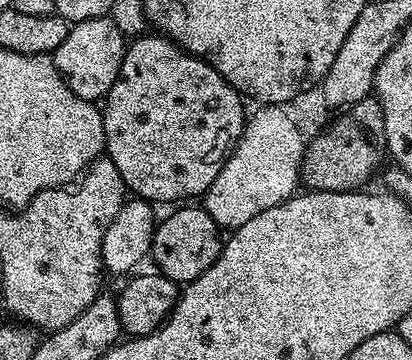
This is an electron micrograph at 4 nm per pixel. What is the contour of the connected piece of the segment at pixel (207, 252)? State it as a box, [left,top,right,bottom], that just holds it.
[151,204,223,284]

